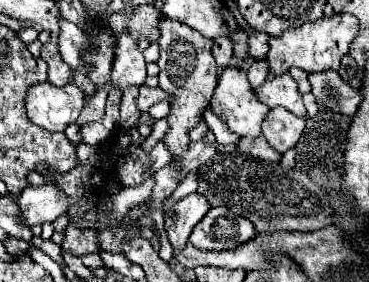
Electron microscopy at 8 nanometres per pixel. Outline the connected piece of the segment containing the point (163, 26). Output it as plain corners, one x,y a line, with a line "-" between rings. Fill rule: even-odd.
163,19
159,23
159,87
173,93
177,97
177,103
171,105
169,115
169,131
165,135
167,147
173,151
173,159
177,159
189,145
189,129
193,129
201,121
203,109
211,101
211,93
215,91
217,81
217,65
211,55
211,41
203,37
199,31
191,29
189,25
183,25
179,21

